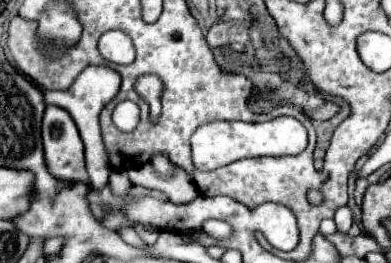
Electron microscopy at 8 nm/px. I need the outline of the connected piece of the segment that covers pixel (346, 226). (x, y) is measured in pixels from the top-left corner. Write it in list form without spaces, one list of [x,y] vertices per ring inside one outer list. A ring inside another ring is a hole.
[[[348,205],[338,207],[338,211],[336,211],[336,215],[334,215],[334,221],[336,221],[338,231],[348,233],[348,231],[350,231],[350,227],[352,227],[352,209],[350,209]]]

